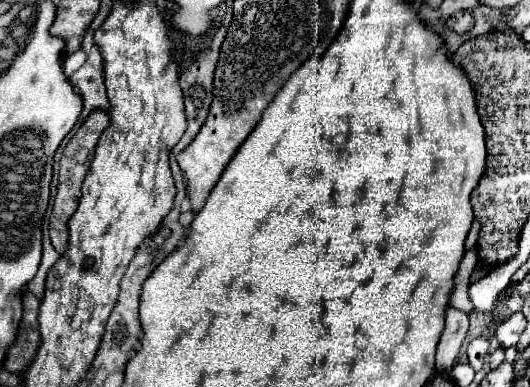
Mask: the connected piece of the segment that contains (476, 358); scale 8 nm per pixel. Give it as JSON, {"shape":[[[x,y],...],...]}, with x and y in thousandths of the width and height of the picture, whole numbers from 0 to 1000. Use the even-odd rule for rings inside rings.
{"shape":[[[892,873],[881,894],[881,920],[885,920],[885,941],[904,956],[911,946],[911,930],[915,930],[915,915],[923,910],[923,879],[911,879],[911,873]]]}

